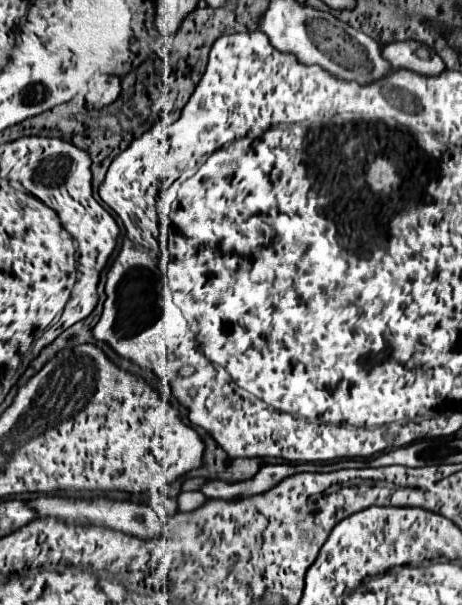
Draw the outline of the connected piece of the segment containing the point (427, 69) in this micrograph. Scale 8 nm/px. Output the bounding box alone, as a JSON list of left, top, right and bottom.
[382,40,446,76]

